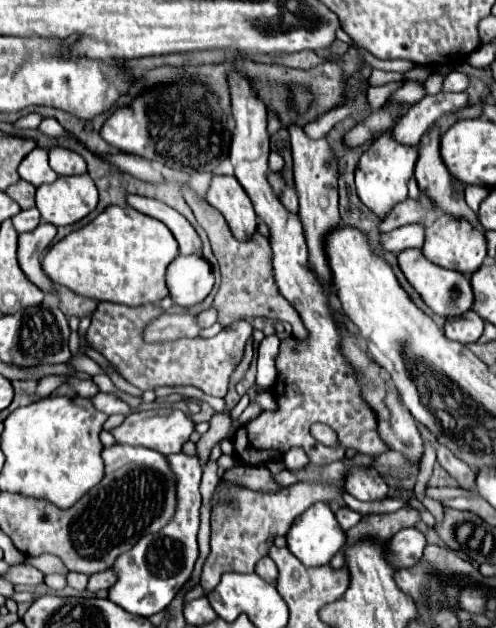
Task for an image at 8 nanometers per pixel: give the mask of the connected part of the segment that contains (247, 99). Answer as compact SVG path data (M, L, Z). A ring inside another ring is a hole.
M232 71L228 75L230 93L232 93L232 113L234 113L234 139L230 145L230 161L234 165L234 177L240 181L244 191L248 193L254 211L258 217L266 221L270 227L270 245L274 253L274 279L280 293L292 303L292 307L300 313L306 329L308 339L284 339L280 345L280 355L276 359L278 367L278 381L272 387L272 393L280 393L276 397L278 411L264 411L252 423L240 427L232 439L236 457L242 459L244 465L262 465L270 459L282 457L284 451L290 447L302 447L310 457L310 463L328 465L332 461L344 459L346 449L356 449L360 453L368 453L372 457L382 455L388 451L384 441L378 437L376 431L376 415L360 397L360 387L356 385L354 371L340 355L340 329L336 329L336 321L332 319L330 301L326 299L328 293L320 287L316 275L308 265L308 247L304 239L304 229L298 215L292 215L284 209L280 199L274 195L266 173L268 173L268 153L270 153L270 139L268 139L268 113L264 103L252 91L248 79ZM312 423L324 423L332 427L338 435L338 445L326 447L318 443L310 435Z

